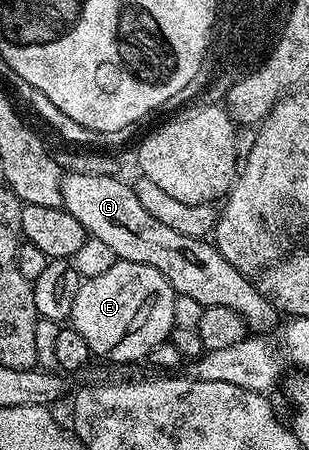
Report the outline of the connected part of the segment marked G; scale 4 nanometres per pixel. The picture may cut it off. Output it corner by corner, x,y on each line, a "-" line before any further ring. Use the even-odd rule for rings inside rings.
65,174
60,183
61,206
79,224
83,224
86,235
91,238
98,238
107,243
111,252
115,252
118,260
123,262
134,262
135,264
147,264
155,268
155,272
163,272
163,276
173,285
174,290
183,296
191,296
191,300
199,300
201,306
218,306
219,308
231,308
239,312
239,316
244,320
246,327
254,335
265,336
278,329
277,321
279,315
266,298
257,288
257,283
250,275
239,272
233,264
227,264
227,260
217,251
216,245
212,241
195,236
182,236
180,232
174,232
172,228
167,228
163,220
155,220
147,208
139,200
136,189
129,186
121,178
111,176
87,176
86,174

